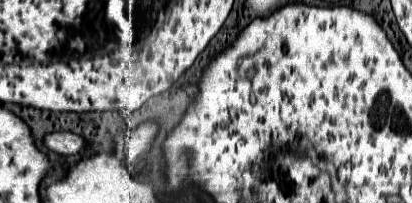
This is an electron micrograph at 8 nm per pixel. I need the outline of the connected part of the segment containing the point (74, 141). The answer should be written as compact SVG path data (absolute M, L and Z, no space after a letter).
M49 133L45 137L45 147L61 155L75 155L87 147L87 141L75 133Z

